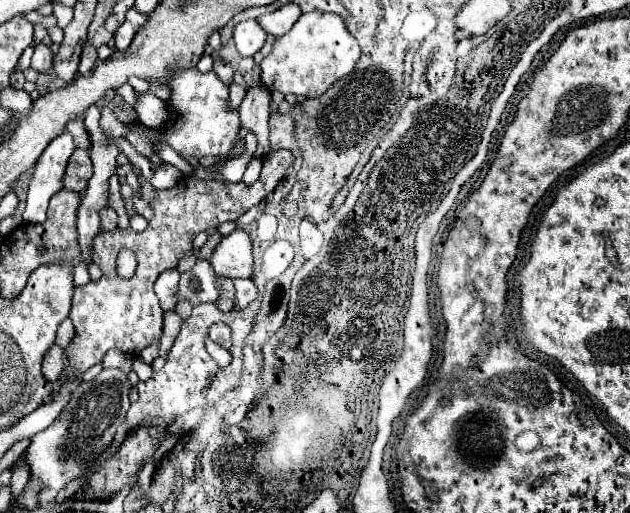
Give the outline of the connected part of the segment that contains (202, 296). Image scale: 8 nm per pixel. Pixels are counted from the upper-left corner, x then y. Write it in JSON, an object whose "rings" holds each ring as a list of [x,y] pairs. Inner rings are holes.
{"rings":[[[196,262],[190,272],[184,272],[180,276],[180,284],[178,284],[180,300],[186,298],[196,306],[204,302],[216,302],[220,294],[222,294],[222,286],[210,262]]]}

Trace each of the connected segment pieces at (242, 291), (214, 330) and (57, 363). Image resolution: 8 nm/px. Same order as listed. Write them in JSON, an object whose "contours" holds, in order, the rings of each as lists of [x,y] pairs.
{"contours":[[[[234,280],[234,286],[236,286],[236,298],[238,298],[236,306],[238,308],[246,308],[258,298],[258,290],[252,280]]],[[[222,322],[214,324],[214,326],[210,328],[210,338],[212,338],[218,346],[222,346],[222,348],[230,350],[230,342],[232,342],[230,326],[226,326],[226,324],[222,324]]],[[[54,344],[46,356],[44,356],[44,362],[42,362],[42,374],[46,376],[46,380],[50,382],[58,382],[62,370],[66,366],[66,356],[64,356],[64,348]]]]}

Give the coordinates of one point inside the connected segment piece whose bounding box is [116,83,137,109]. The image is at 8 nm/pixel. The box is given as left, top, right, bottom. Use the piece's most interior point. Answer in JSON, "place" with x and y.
{"place":[127,92]}

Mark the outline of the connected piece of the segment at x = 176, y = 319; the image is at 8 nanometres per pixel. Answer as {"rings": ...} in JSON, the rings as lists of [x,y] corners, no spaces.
{"rings":[[[164,312],[164,334],[162,334],[162,346],[160,346],[160,356],[169,354],[171,347],[174,344],[175,338],[178,335],[178,330],[182,326],[182,318],[176,312]]]}

